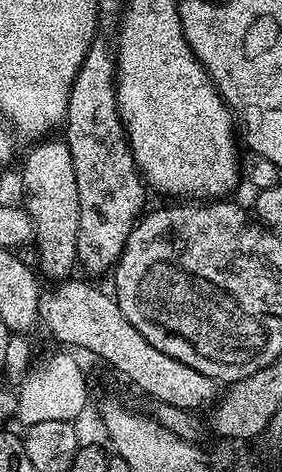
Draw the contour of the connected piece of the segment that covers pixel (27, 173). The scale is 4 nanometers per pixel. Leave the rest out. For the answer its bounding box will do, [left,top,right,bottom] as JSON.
[20,137,80,281]

